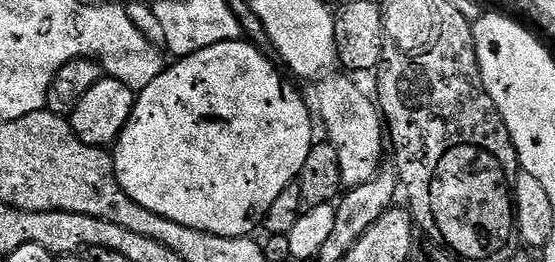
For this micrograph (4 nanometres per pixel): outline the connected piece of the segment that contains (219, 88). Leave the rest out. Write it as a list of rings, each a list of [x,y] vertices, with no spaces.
[[[247,40],[229,41],[225,43],[213,44],[212,47],[201,48],[200,51],[193,52],[187,57],[180,57],[178,60],[172,61],[172,66],[160,69],[159,75],[153,80],[153,84],[149,84],[145,89],[138,91],[135,99],[135,107],[129,116],[129,120],[125,124],[125,128],[121,131],[117,141],[113,146],[113,157],[115,159],[115,178],[121,184],[121,188],[133,200],[137,200],[137,204],[141,204],[141,208],[149,208],[149,212],[157,212],[157,216],[165,216],[165,220],[173,220],[177,224],[185,224],[185,228],[197,228],[201,232],[213,232],[217,236],[237,236],[238,238],[246,238],[254,235],[260,229],[264,216],[269,212],[269,208],[273,204],[273,200],[277,200],[277,196],[281,196],[281,192],[285,192],[287,186],[292,185],[298,179],[301,168],[305,164],[305,156],[309,156],[311,147],[313,145],[313,137],[311,138],[311,118],[313,122],[313,114],[307,111],[307,106],[303,103],[303,98],[286,82],[285,79],[279,75],[280,67],[270,62],[269,59],[263,55],[264,51],[260,47],[252,44]]]

